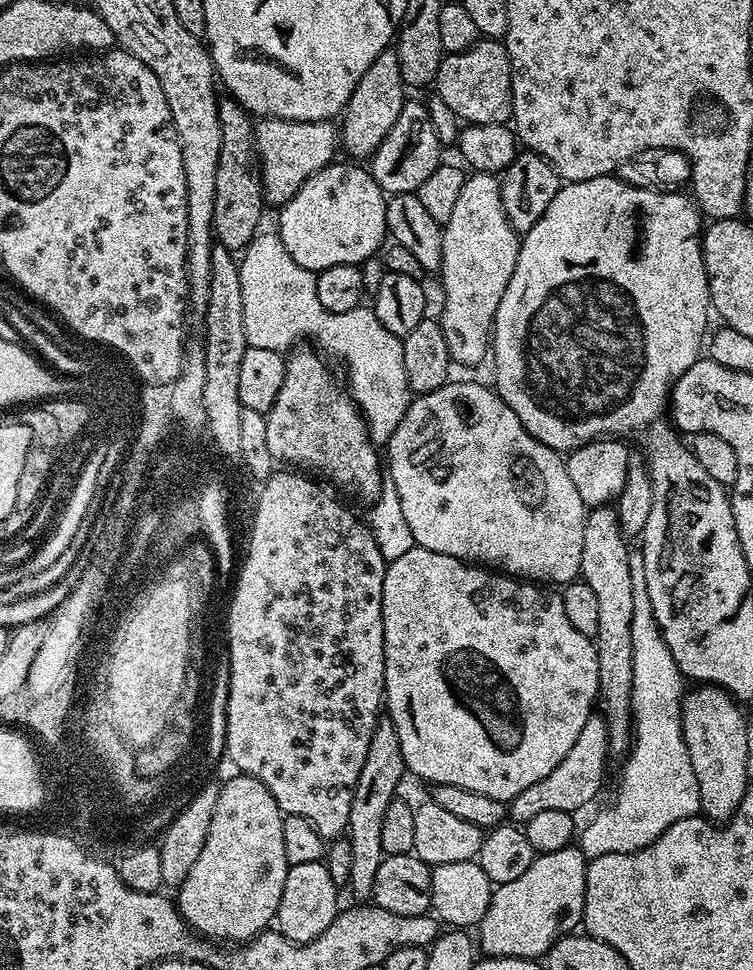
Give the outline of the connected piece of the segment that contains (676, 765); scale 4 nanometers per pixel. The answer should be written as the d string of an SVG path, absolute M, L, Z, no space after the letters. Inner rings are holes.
M638 590L634 594L634 622L632 623L632 657L634 658L634 670L632 671L632 727L634 735L630 740L630 751L627 753L628 761L624 764L624 769L620 772L620 785L616 788L616 797L612 800L612 805L605 812L600 812L596 816L596 820L592 820L588 824L588 828L581 827L578 832L578 847L585 857L601 856L602 854L610 854L611 852L637 852L646 846L650 846L658 837L660 837L666 829L674 826L674 822L678 822L687 816L694 816L700 812L700 795L698 794L698 778L694 778L694 766L690 766L690 754L686 750L686 742L684 735L680 729L680 705L684 702L686 695L686 678L678 670L678 666L674 662L674 658L670 654L670 646L666 646L666 638L662 638L662 630L658 626L658 618L654 618L654 606L650 606L650 594L643 590Z

